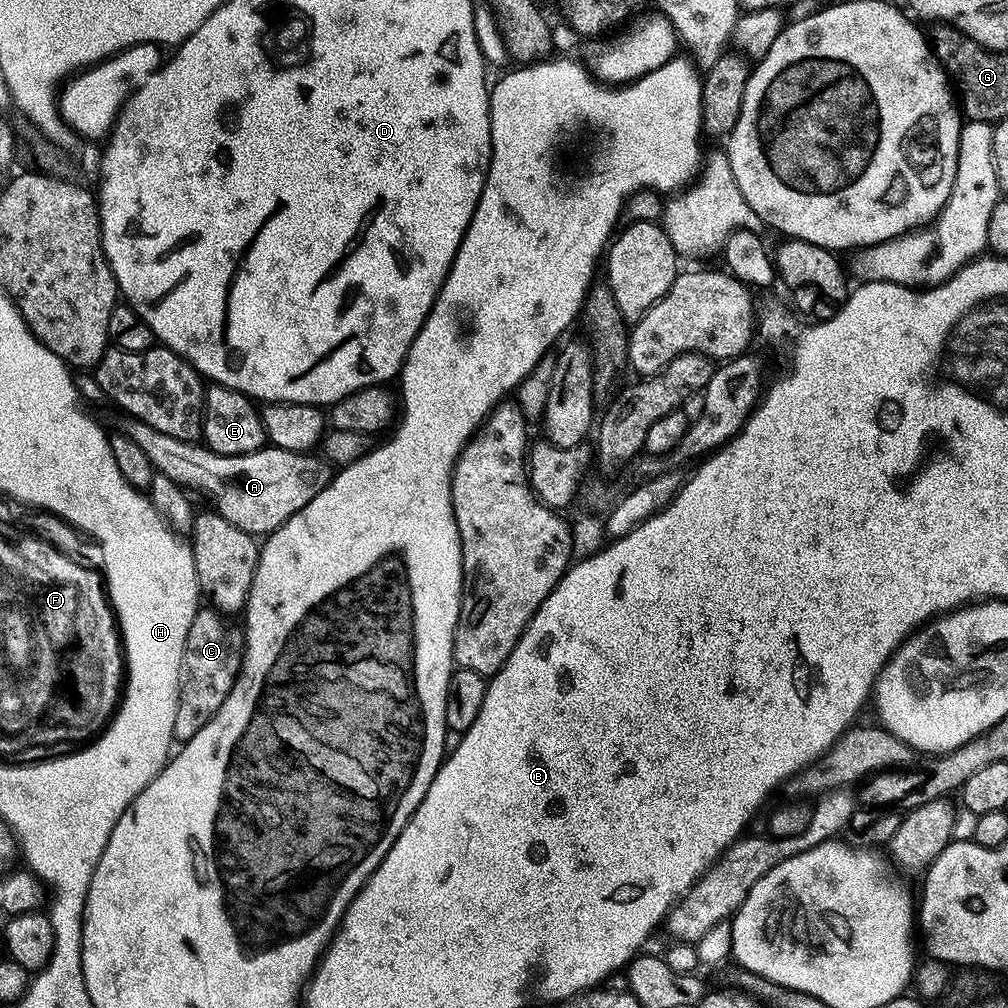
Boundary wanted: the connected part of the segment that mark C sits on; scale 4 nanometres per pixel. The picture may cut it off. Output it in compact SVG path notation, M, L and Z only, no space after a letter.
M201 607L190 622L184 647L184 671L180 685L180 701L174 714L173 737L183 742L194 738L206 722L226 702L230 690L240 672L242 663L242 640L224 625L225 617L211 607Z

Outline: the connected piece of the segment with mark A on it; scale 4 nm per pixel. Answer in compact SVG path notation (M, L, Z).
M124 414L119 418L121 419L121 430L132 439L132 444L137 448L137 453L140 456L150 458L152 467L157 473L166 475L167 478L172 479L174 483L185 489L202 488L209 492L216 499L215 511L219 512L234 526L252 533L257 538L271 534L277 528L281 528L293 514L309 504L332 481L334 475L333 465L316 454L291 452L275 446L265 446L250 454L223 456L210 451L203 443L170 438L170 434L162 434L162 430L154 430L154 426L146 426L146 422L133 416Z

